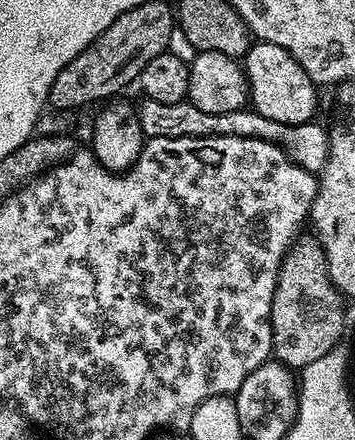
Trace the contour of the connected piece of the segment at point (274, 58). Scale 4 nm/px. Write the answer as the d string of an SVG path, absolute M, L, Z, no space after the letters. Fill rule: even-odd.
M254 40L243 58L243 72L249 84L251 108L259 115L263 115L263 119L275 119L275 123L284 125L298 125L314 120L313 112L317 109L318 86L313 84L313 80L303 71L303 67L295 63L293 56L283 51L283 47L275 47L275 43Z

